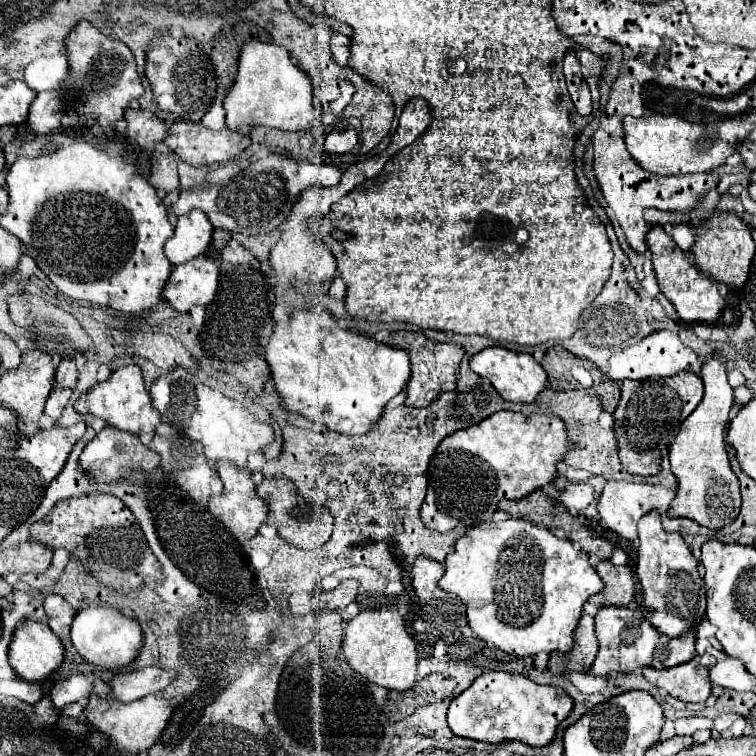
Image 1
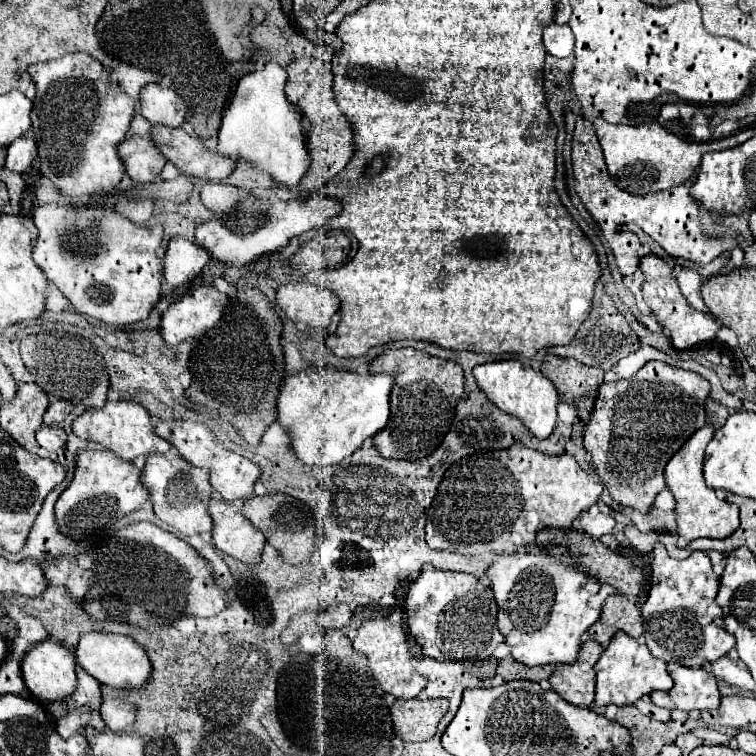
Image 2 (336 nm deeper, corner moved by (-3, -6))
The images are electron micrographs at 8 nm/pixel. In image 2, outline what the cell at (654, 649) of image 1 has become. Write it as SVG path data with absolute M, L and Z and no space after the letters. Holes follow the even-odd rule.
M618 631L618 635L614 635L610 645L602 651L594 669L596 669L596 699L594 699L594 703L598 707L610 705L610 703L632 705L642 695L652 693L656 689L666 691L674 683L668 673L666 661L656 659L654 655L650 655L650 649L642 641L632 639L620 631Z

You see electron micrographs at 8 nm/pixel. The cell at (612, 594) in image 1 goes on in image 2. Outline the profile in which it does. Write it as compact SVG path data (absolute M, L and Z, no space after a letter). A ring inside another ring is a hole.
M610 595L604 605L602 605L602 615L600 615L600 623L604 623L606 627L610 627L612 633L604 633L602 637L596 637L600 643L608 643L608 639L616 633L616 631L624 631L626 635L638 639L642 635L642 615L636 607L634 597L624 597L624 595Z

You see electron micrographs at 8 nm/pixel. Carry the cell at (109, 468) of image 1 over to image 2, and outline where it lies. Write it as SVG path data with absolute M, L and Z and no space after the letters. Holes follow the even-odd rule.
M80 451L76 455L76 471L68 489L56 501L56 521L64 535L80 541L90 533L104 529L112 521L122 515L140 509L150 495L146 495L146 487L142 487L142 473L134 467L132 461L126 461L110 451Z

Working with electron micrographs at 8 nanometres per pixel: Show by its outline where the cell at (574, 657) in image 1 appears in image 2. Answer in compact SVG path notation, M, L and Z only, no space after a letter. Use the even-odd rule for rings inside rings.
M594 639L582 643L576 663L558 665L548 679L552 689L572 705L588 707L594 701L596 691L596 671L594 665L602 653L602 645Z

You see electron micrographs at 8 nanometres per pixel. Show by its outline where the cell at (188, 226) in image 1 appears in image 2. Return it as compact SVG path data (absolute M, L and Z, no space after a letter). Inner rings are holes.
M174 237L166 247L164 281L172 287L180 287L194 279L208 261L210 255L204 247L198 247L188 237Z

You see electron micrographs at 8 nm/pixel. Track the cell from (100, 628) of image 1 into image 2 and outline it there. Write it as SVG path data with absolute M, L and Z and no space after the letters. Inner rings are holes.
M98 631L84 633L76 647L76 661L96 681L100 681L102 685L116 687L116 689L140 687L142 683L146 683L146 679L152 671L146 651L134 639L130 639L126 635L114 635L114 633L98 633Z

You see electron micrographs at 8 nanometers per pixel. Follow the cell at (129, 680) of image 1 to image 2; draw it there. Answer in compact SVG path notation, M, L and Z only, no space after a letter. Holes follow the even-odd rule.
M104 699L100 705L100 715L110 731L130 731L136 719L136 707L124 699Z

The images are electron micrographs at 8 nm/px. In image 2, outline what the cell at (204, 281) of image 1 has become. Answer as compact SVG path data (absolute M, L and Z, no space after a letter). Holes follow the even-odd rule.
M198 285L186 295L178 297L162 313L162 337L168 345L200 337L212 329L226 305L226 295L216 291L212 285Z

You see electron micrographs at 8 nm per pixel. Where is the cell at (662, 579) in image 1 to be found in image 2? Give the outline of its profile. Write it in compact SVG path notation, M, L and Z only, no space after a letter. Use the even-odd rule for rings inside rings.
M658 543L654 547L652 585L642 605L644 639L654 657L684 667L702 667L702 663L716 661L734 647L734 637L714 623L714 619L722 615L716 603L718 585L720 581L706 553L694 551L688 559L678 561L668 555L664 545Z

